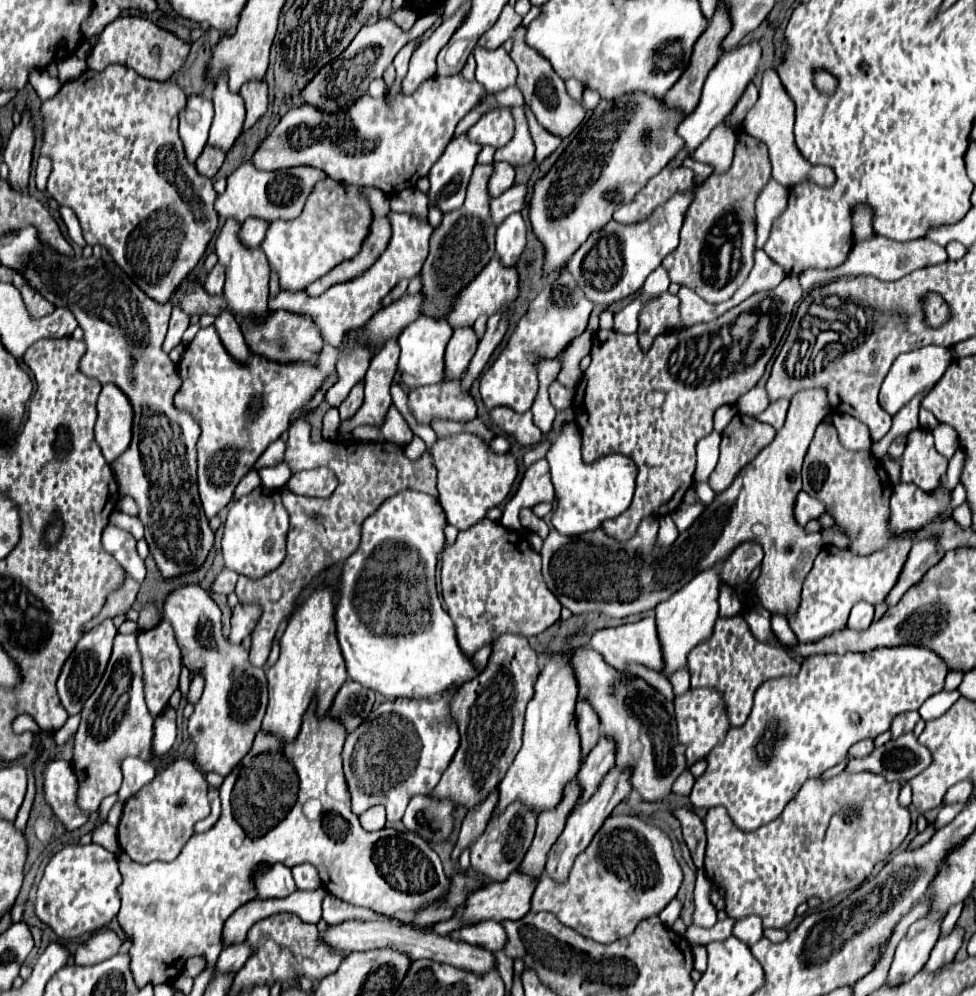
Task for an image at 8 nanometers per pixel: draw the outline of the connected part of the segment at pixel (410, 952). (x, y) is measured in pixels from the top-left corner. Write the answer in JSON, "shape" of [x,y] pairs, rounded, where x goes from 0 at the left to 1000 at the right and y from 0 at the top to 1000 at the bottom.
{"shape":[[[352,925],[348,929],[340,929],[334,937],[328,939],[340,953],[361,957],[361,955],[377,955],[377,953],[391,953],[391,951],[404,951],[404,955],[412,955],[422,965],[426,963],[443,963],[449,967],[459,967],[475,975],[486,975],[488,979],[496,979],[498,975],[508,973],[508,961],[504,955],[498,955],[496,951],[484,951],[473,945],[465,945],[461,941],[451,941],[445,937],[432,937],[416,929],[406,927],[393,927],[393,925]]]}

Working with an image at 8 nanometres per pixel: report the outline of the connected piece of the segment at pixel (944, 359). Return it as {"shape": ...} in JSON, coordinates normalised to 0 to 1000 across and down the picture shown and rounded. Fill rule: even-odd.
{"shape":[[[945,348],[933,353],[920,356],[920,360],[914,364],[904,391],[902,391],[902,407],[908,409],[912,417],[920,415],[932,399],[941,397],[941,393],[947,393],[951,389],[956,389],[960,383],[967,377],[969,368],[975,364],[975,352],[969,348]]]}

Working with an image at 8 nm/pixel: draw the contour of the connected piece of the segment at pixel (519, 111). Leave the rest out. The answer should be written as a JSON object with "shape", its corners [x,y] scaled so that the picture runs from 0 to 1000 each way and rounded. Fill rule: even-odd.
{"shape":[[[523,107],[529,130],[527,130],[527,138],[523,140],[523,144],[518,144],[516,148],[508,150],[508,162],[518,162],[523,166],[535,166],[535,164],[543,164],[547,160],[547,142],[543,140],[541,134],[541,123],[537,117],[537,109],[535,107]]]}

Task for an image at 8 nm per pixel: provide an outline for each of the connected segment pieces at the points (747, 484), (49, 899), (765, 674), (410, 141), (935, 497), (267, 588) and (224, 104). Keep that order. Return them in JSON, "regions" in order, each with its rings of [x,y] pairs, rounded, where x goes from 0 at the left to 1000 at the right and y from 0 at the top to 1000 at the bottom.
{"regions":[[[[844,391],[816,395],[809,403],[805,425],[795,435],[795,441],[754,477],[744,493],[734,497],[709,529],[697,535],[684,551],[670,551],[668,521],[666,525],[658,523],[652,537],[641,545],[633,545],[615,531],[588,539],[580,539],[564,531],[564,537],[557,541],[557,549],[553,553],[557,563],[555,577],[561,591],[588,617],[615,613],[637,621],[670,611],[676,603],[684,601],[711,581],[711,577],[746,561],[756,545],[773,543],[777,547],[781,545],[785,557],[781,563],[781,575],[775,583],[779,607],[795,617],[814,617],[820,605],[822,581],[830,575],[830,569],[844,545],[840,537],[826,539],[824,531],[814,523],[811,509],[816,495],[822,491],[820,469],[824,455],[838,425],[848,413],[850,407]]],[[[100,846],[90,848],[68,848],[64,854],[59,854],[47,868],[43,885],[39,889],[39,901],[37,901],[37,921],[51,929],[55,937],[64,943],[76,943],[86,937],[94,937],[111,929],[120,920],[123,913],[123,901],[121,901],[121,889],[125,887],[125,879],[121,874],[121,862],[117,856],[107,852]]],[[[760,615],[736,621],[732,630],[732,638],[709,652],[705,658],[705,674],[709,678],[709,690],[730,690],[740,698],[744,718],[750,730],[758,730],[768,712],[770,712],[770,698],[781,684],[795,682],[795,680],[814,680],[820,674],[820,668],[811,664],[803,654],[779,646],[770,640],[766,626],[762,623]]],[[[445,75],[443,79],[434,81],[422,95],[418,97],[406,95],[402,105],[398,105],[393,99],[383,99],[379,95],[369,97],[346,115],[334,115],[320,105],[309,105],[289,115],[281,132],[266,144],[266,148],[258,156],[258,166],[273,172],[295,170],[303,166],[320,166],[336,172],[336,176],[342,182],[367,188],[371,186],[385,188],[395,196],[406,196],[412,190],[424,188],[428,178],[439,176],[441,168],[449,162],[449,156],[453,156],[453,152],[457,150],[457,144],[461,144],[469,121],[482,109],[486,109],[494,95],[496,87],[490,81],[477,81],[473,75],[463,77]]],[[[921,485],[915,489],[912,500],[912,531],[916,535],[943,531],[949,525],[961,521],[973,507],[973,493],[963,485],[955,497],[941,491],[936,486]]],[[[304,422],[295,431],[291,463],[297,473],[336,469],[346,479],[344,493],[336,499],[311,499],[299,495],[293,487],[289,489],[289,505],[297,517],[297,533],[295,533],[295,555],[287,569],[277,573],[277,577],[268,581],[252,581],[244,579],[242,597],[246,605],[258,605],[268,609],[268,619],[264,621],[258,634],[258,650],[256,650],[256,666],[262,670],[270,670],[281,638],[291,621],[299,619],[303,611],[303,603],[307,595],[316,589],[320,581],[324,581],[338,567],[350,565],[369,543],[369,527],[371,523],[391,505],[393,501],[406,497],[408,493],[420,489],[426,493],[434,493],[443,499],[449,499],[447,491],[447,473],[443,465],[441,453],[436,453],[430,461],[422,463],[414,457],[414,447],[410,445],[369,445],[369,443],[352,443],[346,441],[330,441],[328,445],[319,443],[319,428],[313,422]]],[[[225,77],[219,87],[219,121],[215,130],[215,148],[234,152],[246,136],[250,123],[250,103],[246,93],[236,93],[232,77]]]]}

